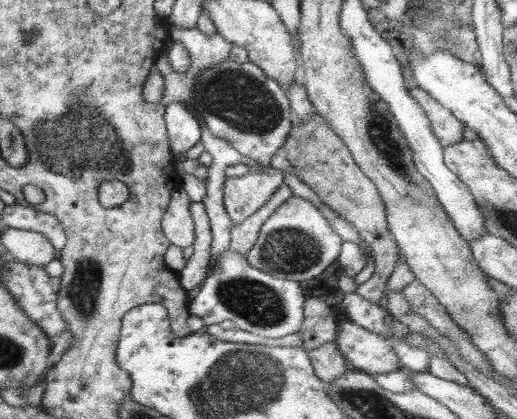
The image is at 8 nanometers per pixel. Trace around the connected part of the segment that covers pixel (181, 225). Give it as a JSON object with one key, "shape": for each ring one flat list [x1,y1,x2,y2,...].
{"shape":[[183,188,176,189,161,220,164,236,171,244,186,248,193,244,195,226,190,212,191,198]]}

